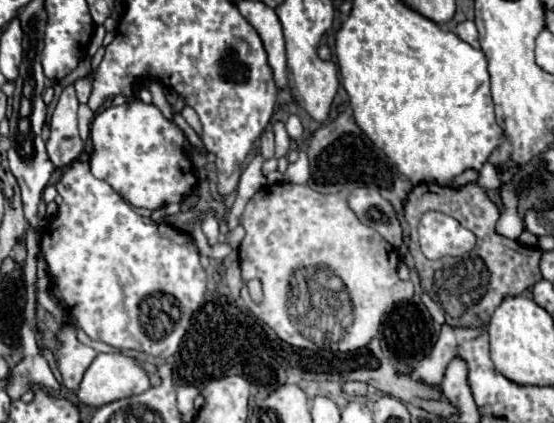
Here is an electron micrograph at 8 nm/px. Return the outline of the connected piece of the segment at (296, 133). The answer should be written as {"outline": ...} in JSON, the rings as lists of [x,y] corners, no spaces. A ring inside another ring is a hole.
{"outline":[[[291,115],[291,117],[287,119],[285,129],[287,129],[287,133],[289,133],[289,137],[291,137],[293,141],[299,141],[299,139],[303,137],[303,127],[301,127],[301,121],[299,121],[297,115]]]}

